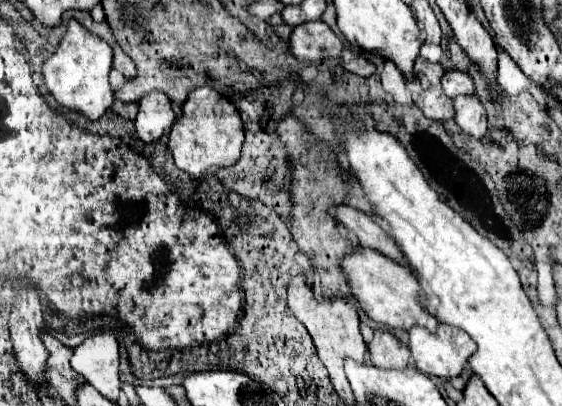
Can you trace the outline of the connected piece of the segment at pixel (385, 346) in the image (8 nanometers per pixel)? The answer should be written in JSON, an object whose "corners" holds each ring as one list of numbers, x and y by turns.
{"corners":[[375,332,375,338,371,340,369,358,373,364,381,368,405,368,409,366,409,348,397,340,389,332]]}

